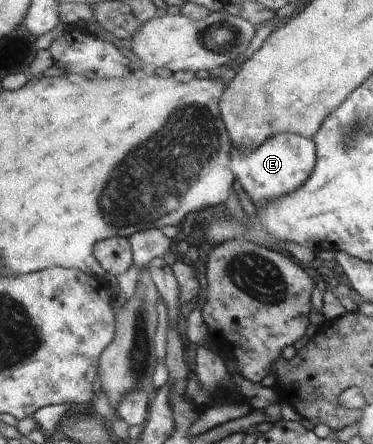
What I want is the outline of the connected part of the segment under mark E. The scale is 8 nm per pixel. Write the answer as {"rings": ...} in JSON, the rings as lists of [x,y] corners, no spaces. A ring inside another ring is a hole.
{"rings":[[[281,133],[269,137],[257,148],[235,148],[231,143],[229,168],[248,199],[260,207],[297,190],[315,168],[316,155],[313,140],[298,134]]]}

